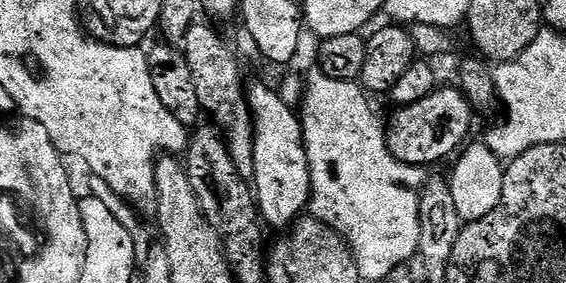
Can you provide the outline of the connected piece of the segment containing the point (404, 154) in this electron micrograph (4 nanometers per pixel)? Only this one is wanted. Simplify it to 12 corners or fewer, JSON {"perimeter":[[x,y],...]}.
{"perimeter":[[457,86],[399,106],[385,124],[396,161],[427,169],[471,138]]}

